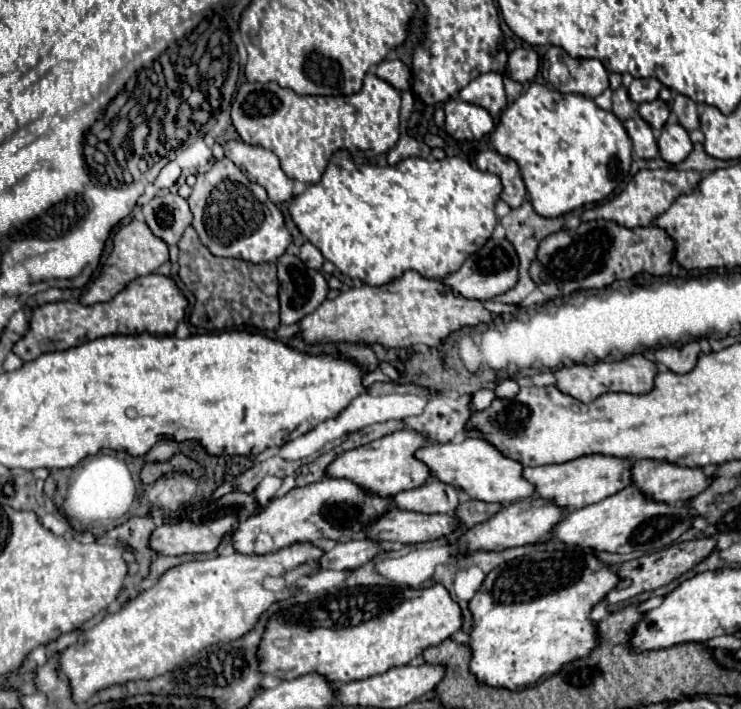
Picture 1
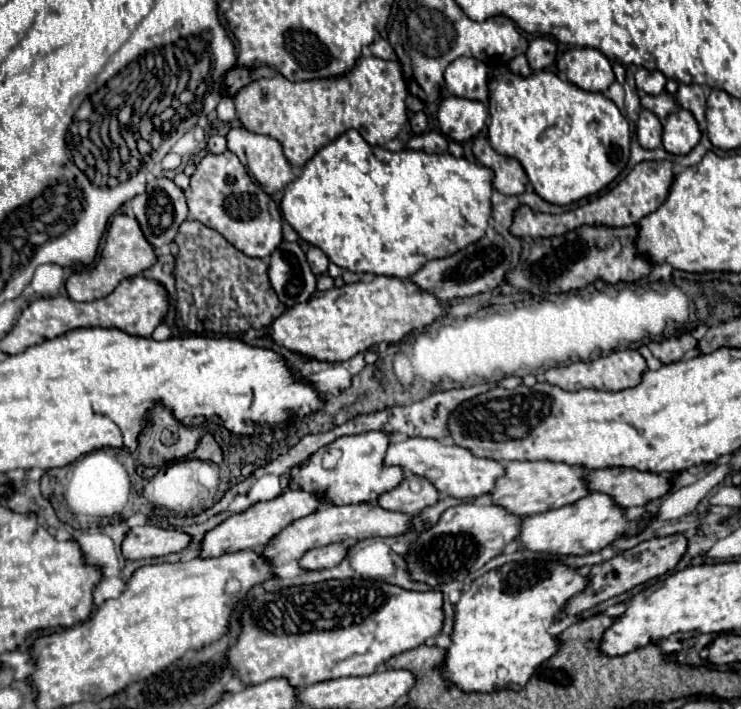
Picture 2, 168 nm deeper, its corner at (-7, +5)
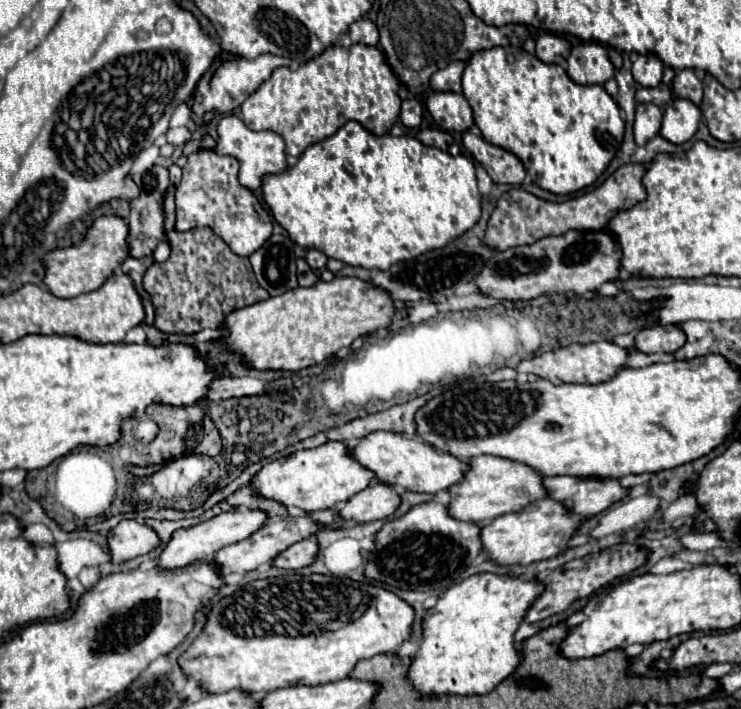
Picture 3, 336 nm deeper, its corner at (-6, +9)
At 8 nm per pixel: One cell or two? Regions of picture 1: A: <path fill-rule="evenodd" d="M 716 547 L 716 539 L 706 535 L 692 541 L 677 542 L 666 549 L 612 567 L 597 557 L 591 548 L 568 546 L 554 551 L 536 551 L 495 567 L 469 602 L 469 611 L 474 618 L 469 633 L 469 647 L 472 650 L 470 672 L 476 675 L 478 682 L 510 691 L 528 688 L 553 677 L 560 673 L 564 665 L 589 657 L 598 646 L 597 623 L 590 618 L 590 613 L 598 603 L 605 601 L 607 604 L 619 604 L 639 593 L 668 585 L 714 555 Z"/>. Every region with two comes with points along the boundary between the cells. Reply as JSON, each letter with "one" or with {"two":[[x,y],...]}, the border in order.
{"A":{"two":[[615,567],[614,569],[619,577],[619,581],[604,600]]}}

